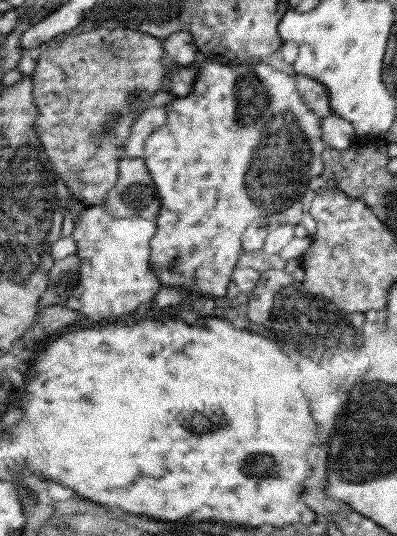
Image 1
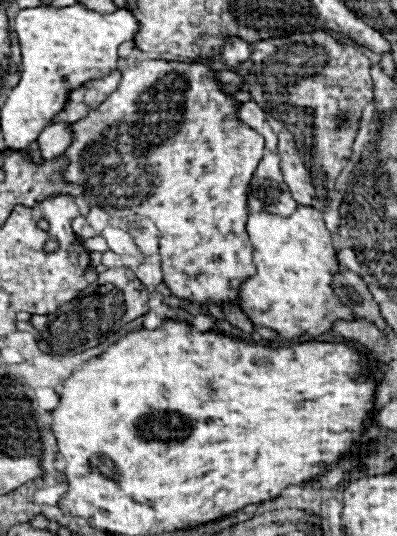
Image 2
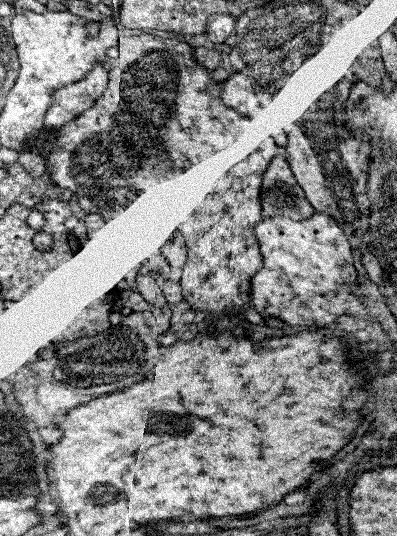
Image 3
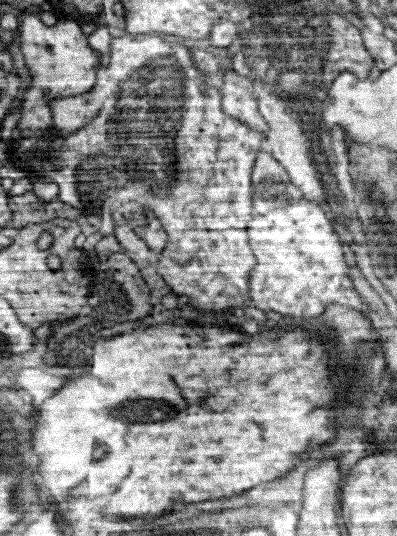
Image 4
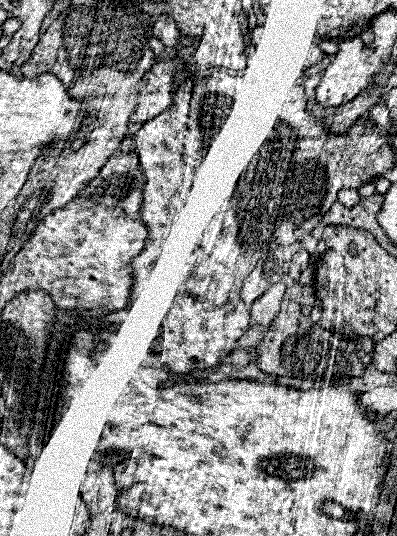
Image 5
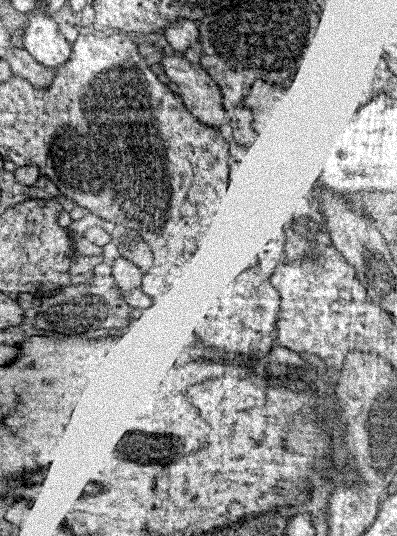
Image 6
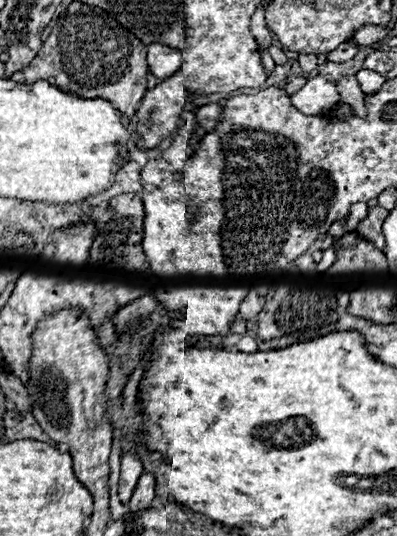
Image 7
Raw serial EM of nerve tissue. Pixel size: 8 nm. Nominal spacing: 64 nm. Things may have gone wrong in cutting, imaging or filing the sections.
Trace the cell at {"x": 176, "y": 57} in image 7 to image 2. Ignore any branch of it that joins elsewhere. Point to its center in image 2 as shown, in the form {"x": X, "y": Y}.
{"x": 236, "y": 51}

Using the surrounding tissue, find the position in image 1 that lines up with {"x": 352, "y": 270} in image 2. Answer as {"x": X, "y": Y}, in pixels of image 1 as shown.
{"x": 54, "y": 264}

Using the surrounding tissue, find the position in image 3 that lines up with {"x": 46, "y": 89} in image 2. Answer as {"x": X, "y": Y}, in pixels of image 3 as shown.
{"x": 42, "y": 93}

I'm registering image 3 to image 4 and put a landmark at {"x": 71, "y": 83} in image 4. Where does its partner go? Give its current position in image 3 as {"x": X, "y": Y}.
{"x": 62, "y": 71}

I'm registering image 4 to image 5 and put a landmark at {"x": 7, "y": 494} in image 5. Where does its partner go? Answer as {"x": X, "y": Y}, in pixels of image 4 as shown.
{"x": 370, "y": 492}

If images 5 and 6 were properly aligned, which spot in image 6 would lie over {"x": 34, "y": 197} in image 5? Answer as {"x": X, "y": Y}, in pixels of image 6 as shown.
{"x": 365, "y": 236}

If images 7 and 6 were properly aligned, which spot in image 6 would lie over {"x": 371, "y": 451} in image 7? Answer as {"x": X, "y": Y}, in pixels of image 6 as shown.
{"x": 19, "y": 448}

